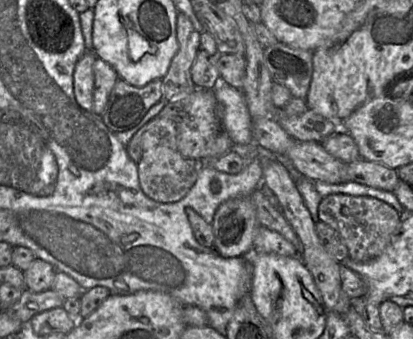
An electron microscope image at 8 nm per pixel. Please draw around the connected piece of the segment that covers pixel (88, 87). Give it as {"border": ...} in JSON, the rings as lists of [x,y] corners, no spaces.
{"border":[[[85,51],[76,63],[73,73],[73,93],[79,106],[86,111],[93,110],[94,73],[93,64],[97,56]]]}

